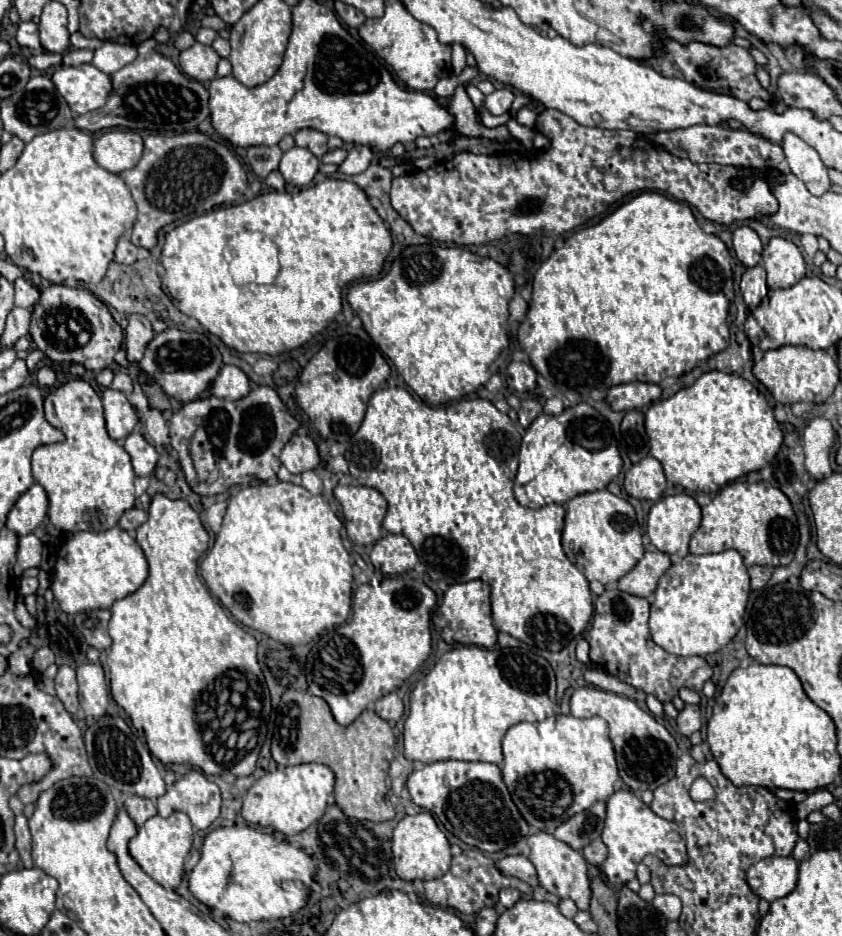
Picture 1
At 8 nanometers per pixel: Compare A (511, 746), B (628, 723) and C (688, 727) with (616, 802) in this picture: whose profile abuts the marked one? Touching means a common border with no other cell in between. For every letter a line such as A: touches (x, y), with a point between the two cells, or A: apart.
A: touches (611, 794)
B: touches (631, 790)
C: apart

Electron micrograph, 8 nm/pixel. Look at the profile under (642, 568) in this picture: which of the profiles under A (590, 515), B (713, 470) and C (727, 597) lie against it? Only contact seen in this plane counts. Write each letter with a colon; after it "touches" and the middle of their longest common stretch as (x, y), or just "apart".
A: touches (632, 569)
B: apart
C: touches (659, 579)

